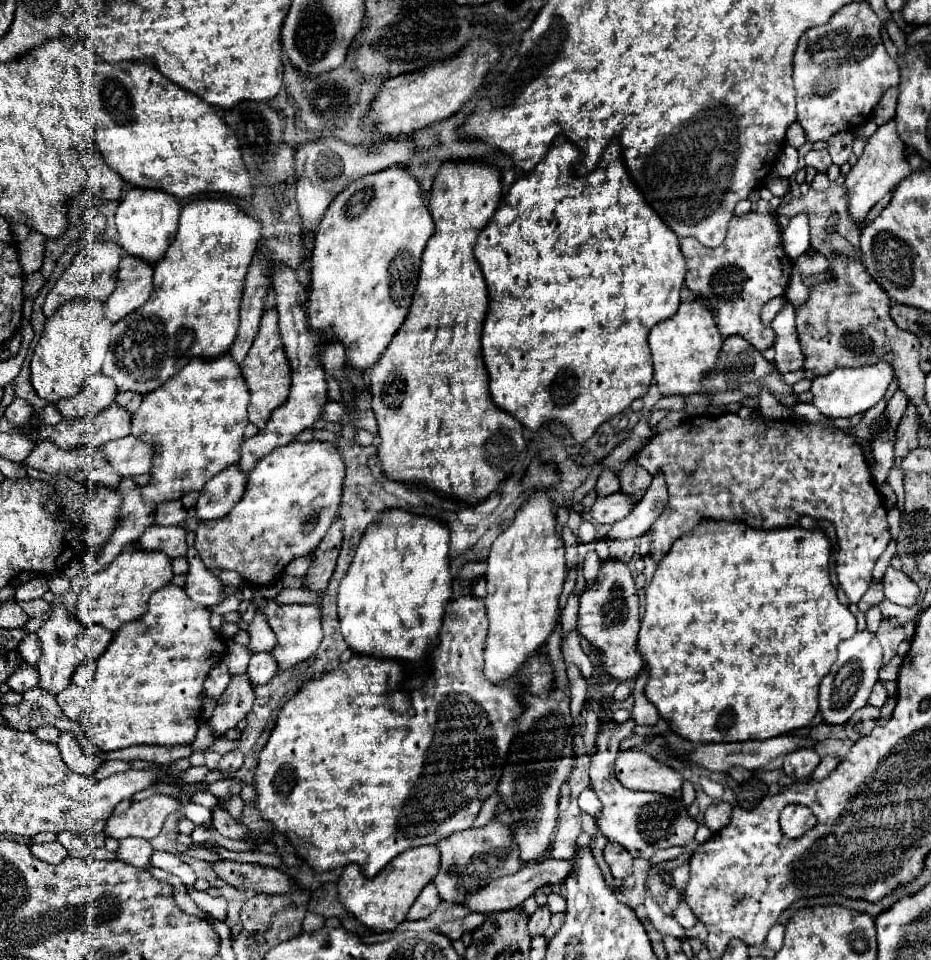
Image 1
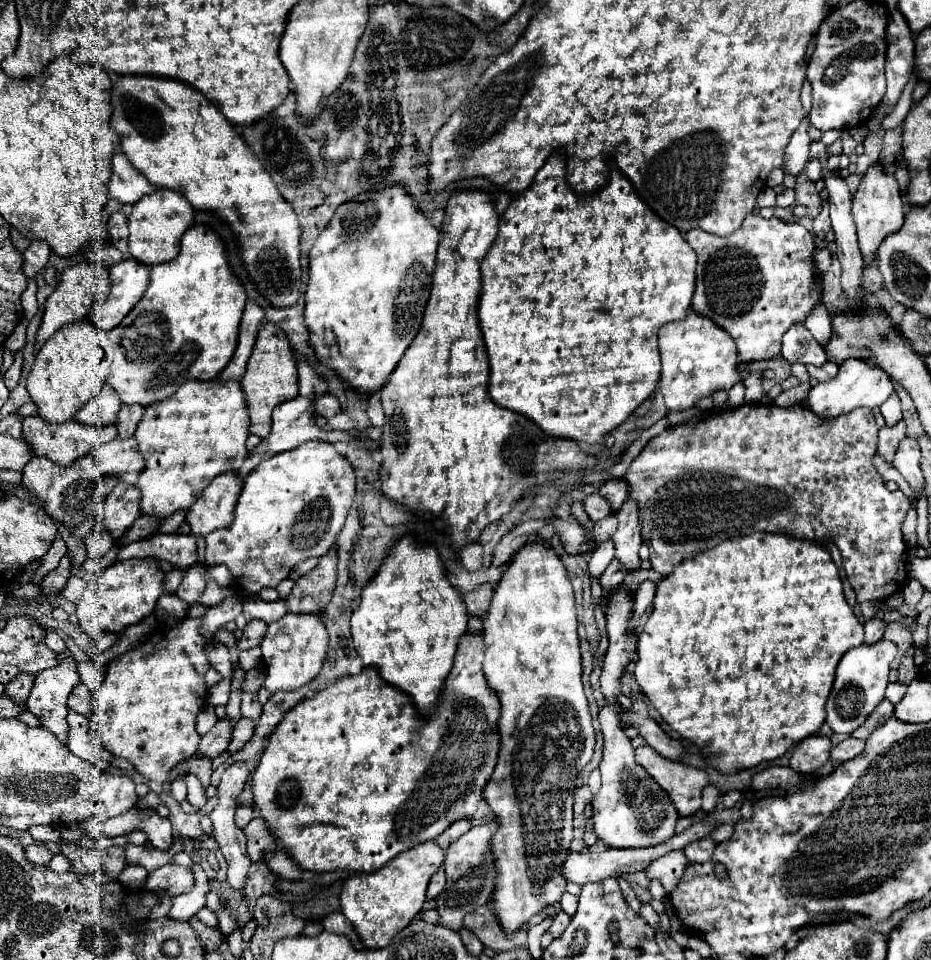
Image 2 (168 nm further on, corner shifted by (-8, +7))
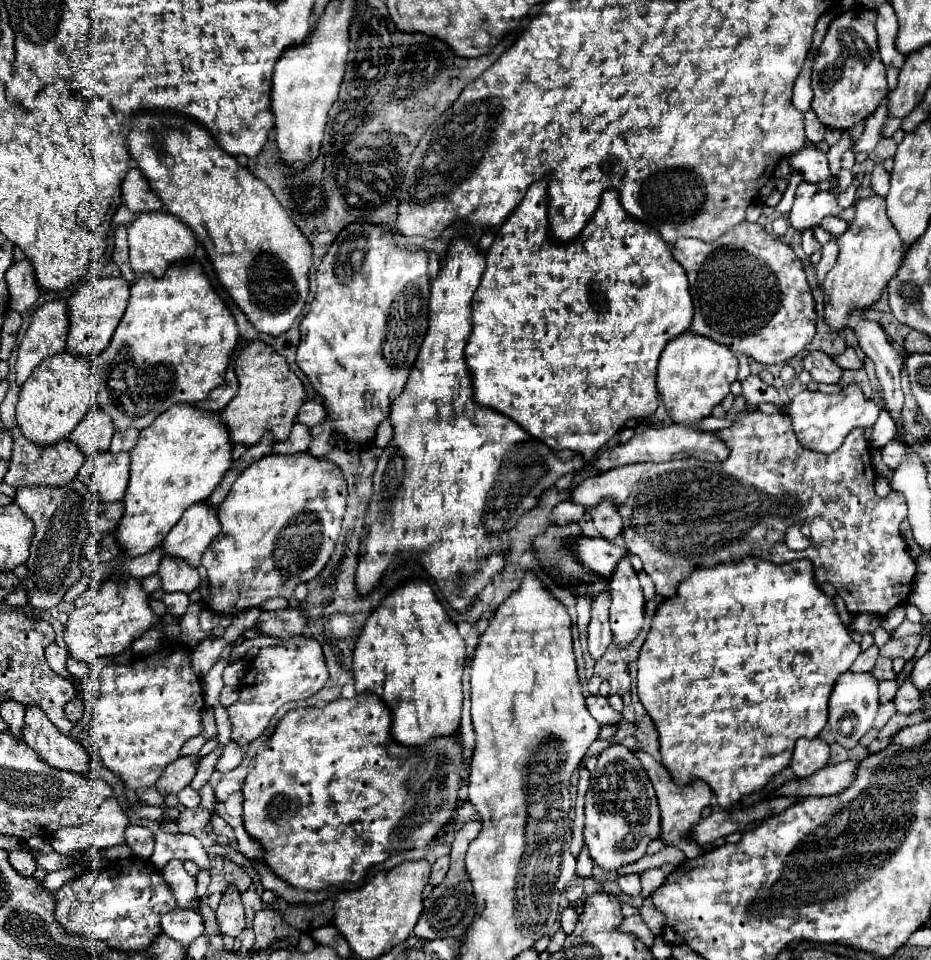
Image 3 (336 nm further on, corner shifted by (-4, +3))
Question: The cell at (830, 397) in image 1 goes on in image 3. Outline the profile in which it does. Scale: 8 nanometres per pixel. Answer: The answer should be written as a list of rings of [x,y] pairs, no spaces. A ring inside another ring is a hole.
[[[848,383],[846,387],[840,389],[840,393],[826,395],[820,391],[802,391],[792,399],[792,405],[788,409],[788,415],[792,419],[792,427],[796,431],[798,441],[812,451],[818,453],[832,453],[836,451],[846,435],[856,429],[856,427],[872,427],[878,419],[880,405],[866,397],[862,387],[858,383]]]

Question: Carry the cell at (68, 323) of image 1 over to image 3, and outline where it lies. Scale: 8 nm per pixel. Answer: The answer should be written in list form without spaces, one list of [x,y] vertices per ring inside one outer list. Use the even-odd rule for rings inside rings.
[[[64,351],[44,359],[42,365],[38,365],[24,381],[20,391],[16,419],[22,433],[38,445],[52,445],[66,439],[80,423],[82,415],[94,407],[98,387],[100,377],[92,371],[90,357]]]

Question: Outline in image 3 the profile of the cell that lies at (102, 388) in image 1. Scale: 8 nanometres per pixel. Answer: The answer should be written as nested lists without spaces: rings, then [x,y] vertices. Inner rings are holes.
[[[100,407],[90,409],[78,427],[70,433],[70,439],[86,453],[86,455],[96,455],[102,453],[110,447],[114,435],[114,423],[108,413],[104,413]]]

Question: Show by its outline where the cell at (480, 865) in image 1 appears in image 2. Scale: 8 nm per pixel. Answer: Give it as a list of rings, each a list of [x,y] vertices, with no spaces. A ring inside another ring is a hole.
[[[496,821],[476,825],[448,847],[446,859],[444,859],[446,885],[444,885],[442,893],[436,897],[436,909],[440,915],[442,927],[446,927],[450,931],[460,931],[464,915],[468,915],[476,907],[488,903],[488,899],[494,891],[494,877],[496,877],[494,863],[490,861],[492,853],[488,849],[488,843],[490,843],[490,837],[496,833],[496,829],[498,829]]]

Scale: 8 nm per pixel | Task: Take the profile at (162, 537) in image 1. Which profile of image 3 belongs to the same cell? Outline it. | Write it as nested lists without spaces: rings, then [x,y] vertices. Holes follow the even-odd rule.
[[[164,557],[158,573],[162,577],[162,589],[168,593],[172,591],[192,593],[200,585],[200,575],[196,567],[178,557]]]

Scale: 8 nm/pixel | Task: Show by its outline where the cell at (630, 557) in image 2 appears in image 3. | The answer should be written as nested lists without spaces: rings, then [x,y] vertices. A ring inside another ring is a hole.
[[[630,555],[622,557],[610,577],[612,607],[610,627],[618,647],[626,647],[634,641],[644,621],[644,595],[638,583],[638,573],[630,565]]]

